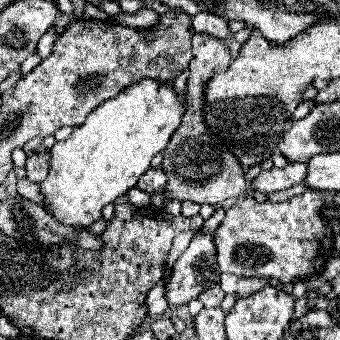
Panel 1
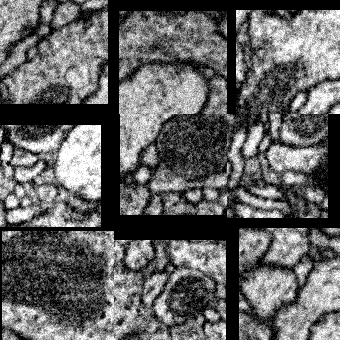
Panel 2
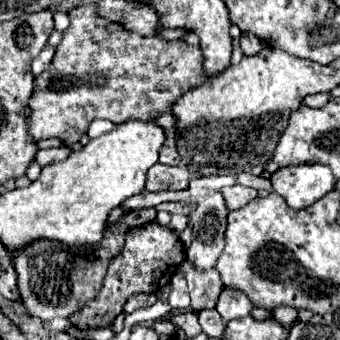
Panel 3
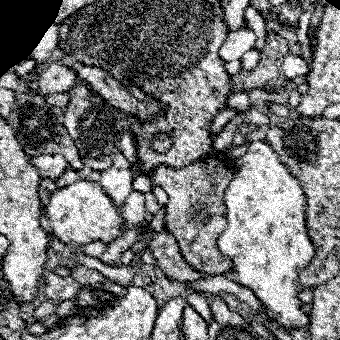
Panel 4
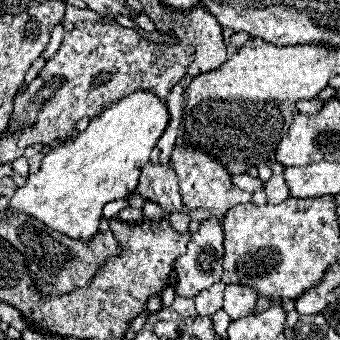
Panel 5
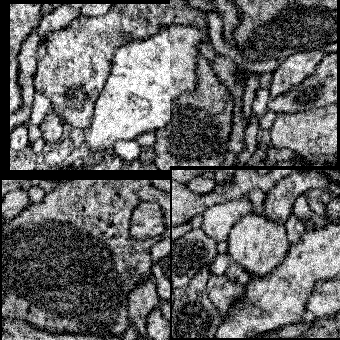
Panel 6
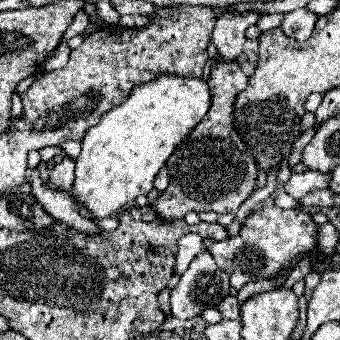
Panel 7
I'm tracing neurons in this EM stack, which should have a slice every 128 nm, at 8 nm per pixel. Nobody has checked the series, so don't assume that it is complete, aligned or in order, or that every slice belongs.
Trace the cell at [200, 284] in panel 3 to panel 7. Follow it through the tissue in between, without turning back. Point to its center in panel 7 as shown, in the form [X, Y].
[230, 309]

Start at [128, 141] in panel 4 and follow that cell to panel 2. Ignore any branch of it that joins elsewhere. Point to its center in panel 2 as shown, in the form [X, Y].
[154, 286]

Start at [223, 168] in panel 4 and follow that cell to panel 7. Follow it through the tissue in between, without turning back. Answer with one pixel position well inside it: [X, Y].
[213, 171]

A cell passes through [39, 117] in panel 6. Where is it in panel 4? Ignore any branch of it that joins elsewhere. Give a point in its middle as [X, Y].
[335, 111]

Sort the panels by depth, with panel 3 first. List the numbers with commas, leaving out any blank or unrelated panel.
3, 5, 1, 7, 2, 6, 4

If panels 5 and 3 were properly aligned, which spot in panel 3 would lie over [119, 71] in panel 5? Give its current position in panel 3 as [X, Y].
[114, 71]

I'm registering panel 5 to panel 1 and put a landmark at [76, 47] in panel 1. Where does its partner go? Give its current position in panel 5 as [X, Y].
[83, 47]

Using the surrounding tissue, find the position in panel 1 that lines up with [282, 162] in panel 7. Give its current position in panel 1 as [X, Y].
[268, 151]

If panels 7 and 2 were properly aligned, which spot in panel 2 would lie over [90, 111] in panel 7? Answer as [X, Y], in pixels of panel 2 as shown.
[69, 95]

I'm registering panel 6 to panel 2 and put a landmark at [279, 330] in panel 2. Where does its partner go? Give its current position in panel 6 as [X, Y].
[269, 303]

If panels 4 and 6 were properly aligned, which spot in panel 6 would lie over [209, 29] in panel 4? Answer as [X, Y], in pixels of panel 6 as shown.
[23, 234]

